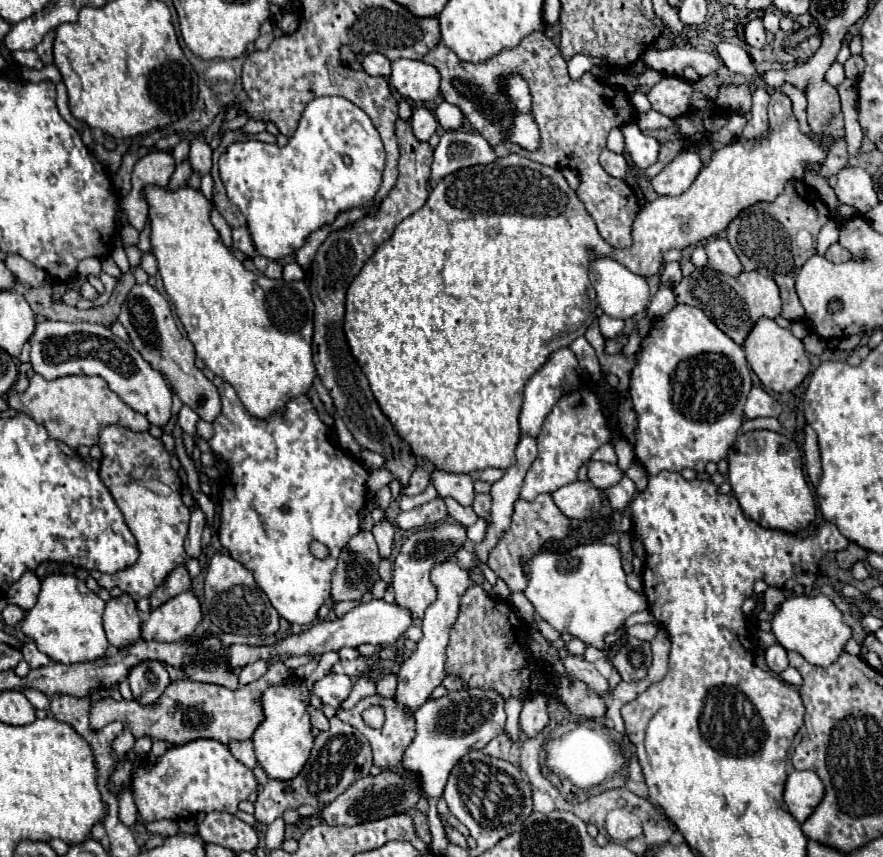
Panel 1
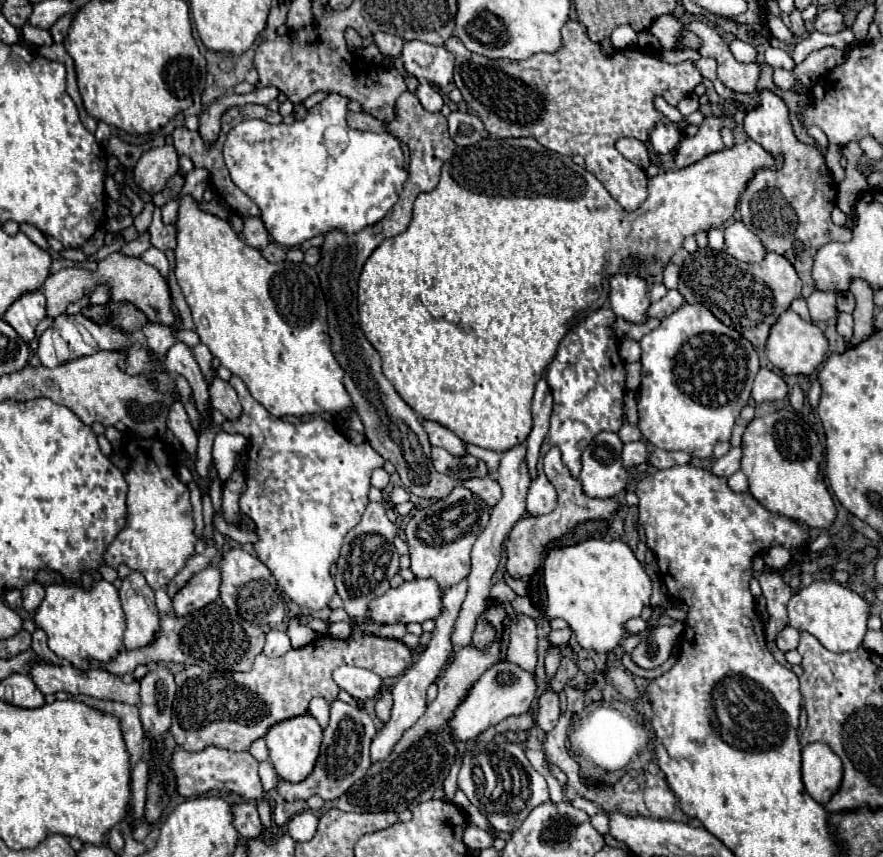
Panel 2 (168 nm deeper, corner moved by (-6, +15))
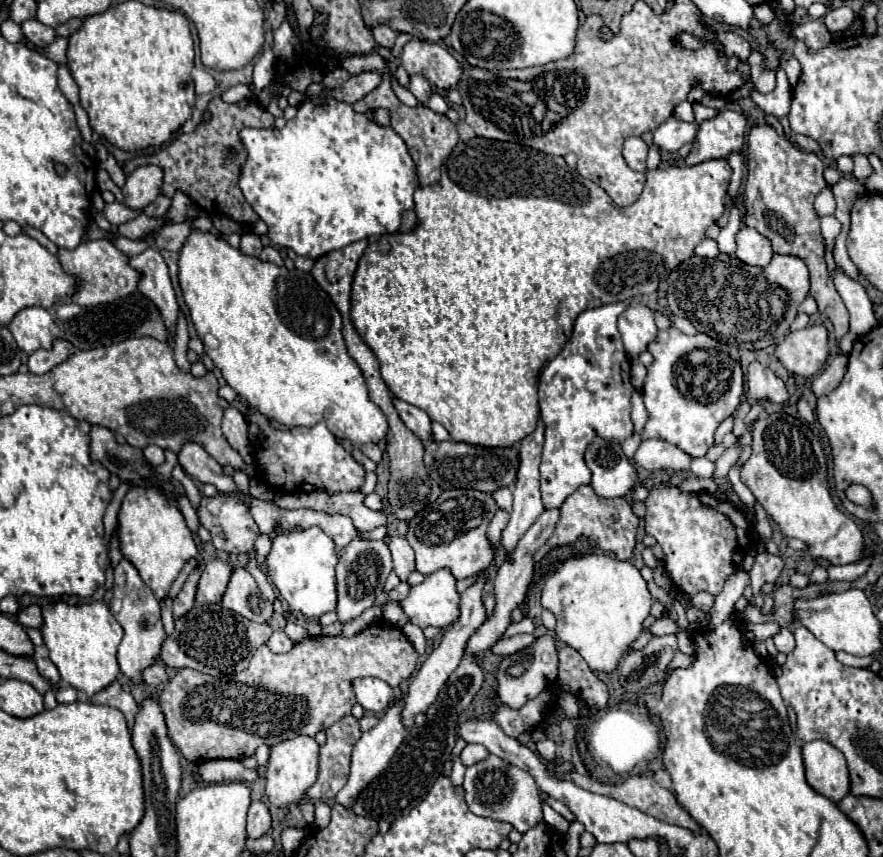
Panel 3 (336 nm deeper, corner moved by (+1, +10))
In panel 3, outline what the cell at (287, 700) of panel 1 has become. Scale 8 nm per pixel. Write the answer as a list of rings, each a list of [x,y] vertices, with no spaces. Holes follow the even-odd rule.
[[[298,734],[292,740],[278,742],[270,748],[270,760],[266,768],[266,796],[274,806],[288,806],[302,800],[304,792],[318,774],[318,742],[312,736]]]

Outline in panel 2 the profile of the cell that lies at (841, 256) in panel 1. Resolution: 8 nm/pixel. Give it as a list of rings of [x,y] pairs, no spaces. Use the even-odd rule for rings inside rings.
[[[771,91],[761,93],[761,105],[757,109],[747,111],[745,117],[745,133],[749,139],[759,143],[773,157],[781,157],[781,169],[759,169],[747,183],[739,199],[739,213],[743,223],[761,237],[767,251],[779,253],[787,257],[803,279],[803,297],[809,297],[815,289],[815,281],[811,277],[811,263],[819,247],[829,241],[849,241],[851,231],[845,227],[837,227],[831,221],[831,211],[835,207],[835,181],[825,165],[825,155],[821,149],[805,145],[797,141],[791,121],[789,109],[785,103]]]

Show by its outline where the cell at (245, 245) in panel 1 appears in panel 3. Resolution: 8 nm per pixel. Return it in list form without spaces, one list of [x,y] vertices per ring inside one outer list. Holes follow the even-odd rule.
[[[248,232],[248,234],[242,234],[242,242],[240,242],[240,250],[248,256],[260,256],[262,252],[262,240],[258,234],[254,232]]]

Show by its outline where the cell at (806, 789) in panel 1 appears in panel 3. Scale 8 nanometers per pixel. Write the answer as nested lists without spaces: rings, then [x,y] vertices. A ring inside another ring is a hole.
[[[824,740],[802,746],[806,782],[832,802],[840,802],[850,790],[848,766],[840,750]]]

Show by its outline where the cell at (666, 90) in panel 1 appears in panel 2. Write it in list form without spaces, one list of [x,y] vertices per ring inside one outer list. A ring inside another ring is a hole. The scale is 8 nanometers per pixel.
[[[569,21],[563,27],[563,47],[555,53],[537,53],[527,61],[509,61],[509,59],[487,59],[483,55],[471,53],[465,45],[451,37],[445,43],[445,49],[451,51],[457,59],[455,63],[455,85],[463,93],[465,103],[479,115],[485,125],[485,131],[495,137],[533,137],[543,147],[559,151],[563,155],[583,155],[587,159],[587,171],[593,173],[613,199],[621,203],[623,209],[633,211],[647,199],[647,173],[627,161],[617,149],[617,139],[637,137],[647,141],[649,131],[663,119],[663,113],[655,109],[653,99],[663,97],[669,105],[677,103],[693,93],[695,85],[703,81],[699,69],[693,61],[683,61],[679,65],[665,63],[657,51],[647,47],[627,47],[615,51],[613,55],[603,55],[599,43],[593,43],[587,37],[587,29],[579,21]]]

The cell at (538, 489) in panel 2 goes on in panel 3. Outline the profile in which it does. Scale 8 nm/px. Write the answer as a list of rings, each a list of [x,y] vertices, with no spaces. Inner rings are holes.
[[[616,302],[600,308],[592,308],[582,312],[572,328],[570,338],[566,340],[560,354],[542,370],[538,384],[538,404],[540,418],[546,426],[546,438],[542,446],[542,462],[540,462],[540,494],[546,510],[560,508],[564,498],[572,494],[578,486],[590,484],[590,470],[584,466],[584,450],[594,440],[594,436],[606,438],[610,442],[622,442],[634,432],[630,420],[630,360],[622,346],[620,332],[616,326],[618,316],[622,314],[626,302]]]

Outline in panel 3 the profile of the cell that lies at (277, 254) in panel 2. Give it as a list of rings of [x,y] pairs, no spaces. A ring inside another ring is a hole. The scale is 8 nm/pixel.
[[[268,246],[268,248],[262,250],[260,260],[262,260],[262,262],[272,262],[272,264],[276,264],[276,266],[284,266],[284,260],[282,260],[280,252],[278,252],[276,248],[272,248],[272,246]]]

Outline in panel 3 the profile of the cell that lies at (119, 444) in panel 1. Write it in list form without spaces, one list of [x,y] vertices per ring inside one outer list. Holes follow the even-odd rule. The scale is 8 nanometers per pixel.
[[[130,488],[118,512],[118,542],[122,556],[140,572],[144,584],[158,600],[166,598],[172,582],[180,574],[186,560],[198,554],[192,532],[188,530],[178,504],[160,488]]]

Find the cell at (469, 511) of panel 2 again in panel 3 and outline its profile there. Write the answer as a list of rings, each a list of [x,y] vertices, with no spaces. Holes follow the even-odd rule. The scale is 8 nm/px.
[[[444,490],[440,498],[428,504],[408,522],[406,540],[416,552],[416,570],[424,576],[436,570],[450,570],[456,580],[476,576],[494,560],[494,550],[488,546],[486,528],[496,512],[490,494],[478,490]]]

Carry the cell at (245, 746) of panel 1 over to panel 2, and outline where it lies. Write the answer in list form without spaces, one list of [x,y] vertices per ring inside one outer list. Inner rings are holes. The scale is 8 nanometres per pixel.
[[[257,739],[257,741],[251,745],[249,753],[251,753],[257,761],[267,761],[267,757],[269,757],[269,753],[267,753],[267,745],[265,745],[263,739]]]

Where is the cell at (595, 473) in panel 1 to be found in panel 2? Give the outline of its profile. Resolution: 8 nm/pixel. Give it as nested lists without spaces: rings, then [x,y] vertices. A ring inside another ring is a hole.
[[[635,441],[635,443],[627,443],[623,447],[623,465],[625,467],[633,467],[633,465],[641,465],[649,461],[649,453],[647,453],[647,445],[643,441]]]

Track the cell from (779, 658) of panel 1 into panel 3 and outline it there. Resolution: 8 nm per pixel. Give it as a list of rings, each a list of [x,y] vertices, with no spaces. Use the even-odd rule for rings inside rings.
[[[782,628],[776,636],[774,636],[774,646],[778,652],[792,652],[794,650],[794,634],[788,628]]]

